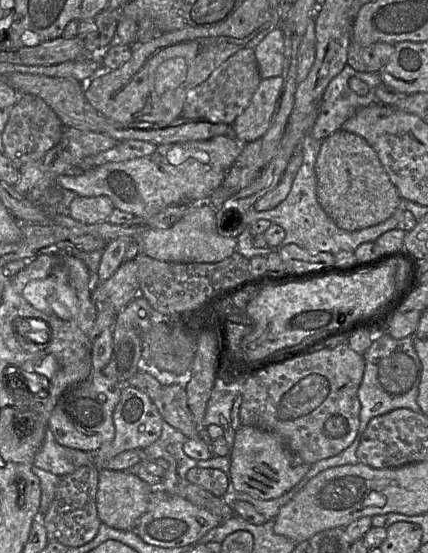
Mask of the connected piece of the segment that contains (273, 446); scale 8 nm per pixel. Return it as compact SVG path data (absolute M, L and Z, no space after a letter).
M241 425L236 430L229 459L233 488L261 500L282 496L301 481L312 465L299 461L276 434L249 425Z

